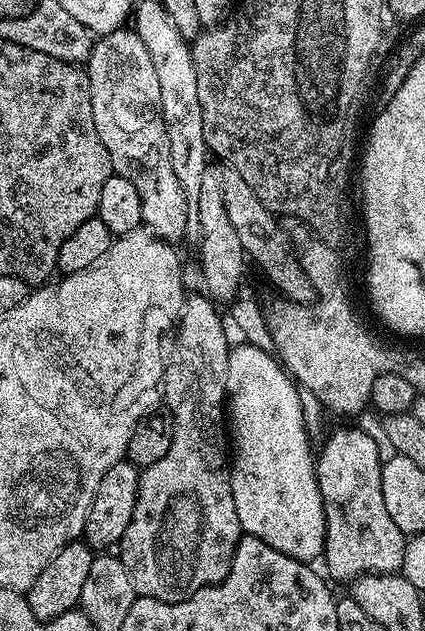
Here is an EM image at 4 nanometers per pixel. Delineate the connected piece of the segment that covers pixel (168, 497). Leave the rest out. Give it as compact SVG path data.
M186 297L185 304L181 308L181 316L175 327L177 334L177 347L173 350L173 358L168 359L163 379L163 406L167 411L168 417L173 424L173 435L171 436L171 448L167 448L167 456L163 460L155 460L155 464L144 467L141 470L139 480L139 492L135 500L135 512L131 512L131 524L127 524L127 532L122 536L119 543L119 557L123 565L127 568L127 576L131 576L134 595L142 598L154 598L160 602L182 602L195 592L202 590L204 586L214 586L216 582L222 582L231 568L233 553L237 547L237 542L243 537L243 531L239 524L239 512L235 512L235 500L231 492L229 483L229 471L231 469L231 458L227 453L227 395L225 385L227 384L227 360L231 345L227 337L224 336L224 324L222 322L222 311L217 311L208 297L193 298Z

